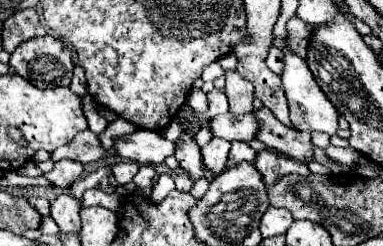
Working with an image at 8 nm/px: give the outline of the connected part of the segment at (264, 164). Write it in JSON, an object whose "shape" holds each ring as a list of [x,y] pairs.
{"shape":[[[261,150],[261,152],[257,152],[255,166],[261,172],[261,176],[263,176],[267,186],[273,180],[277,180],[277,178],[281,178],[285,174],[301,174],[301,176],[309,176],[311,174],[305,162],[287,158],[283,154],[275,152],[275,150]]]}

